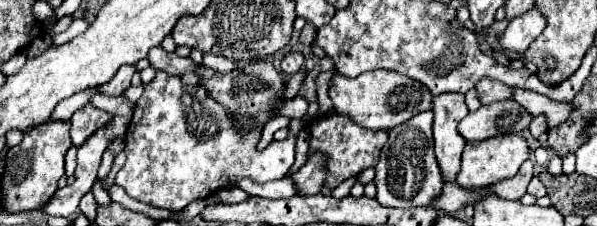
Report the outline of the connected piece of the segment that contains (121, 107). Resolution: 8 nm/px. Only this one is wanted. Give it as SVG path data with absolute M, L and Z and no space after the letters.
M95 93L89 103L99 107L99 109L105 109L107 113L117 113L117 115L123 115L127 119L131 119L133 109L135 109L135 103L129 101L125 95L121 95L121 97L103 97L103 95Z

